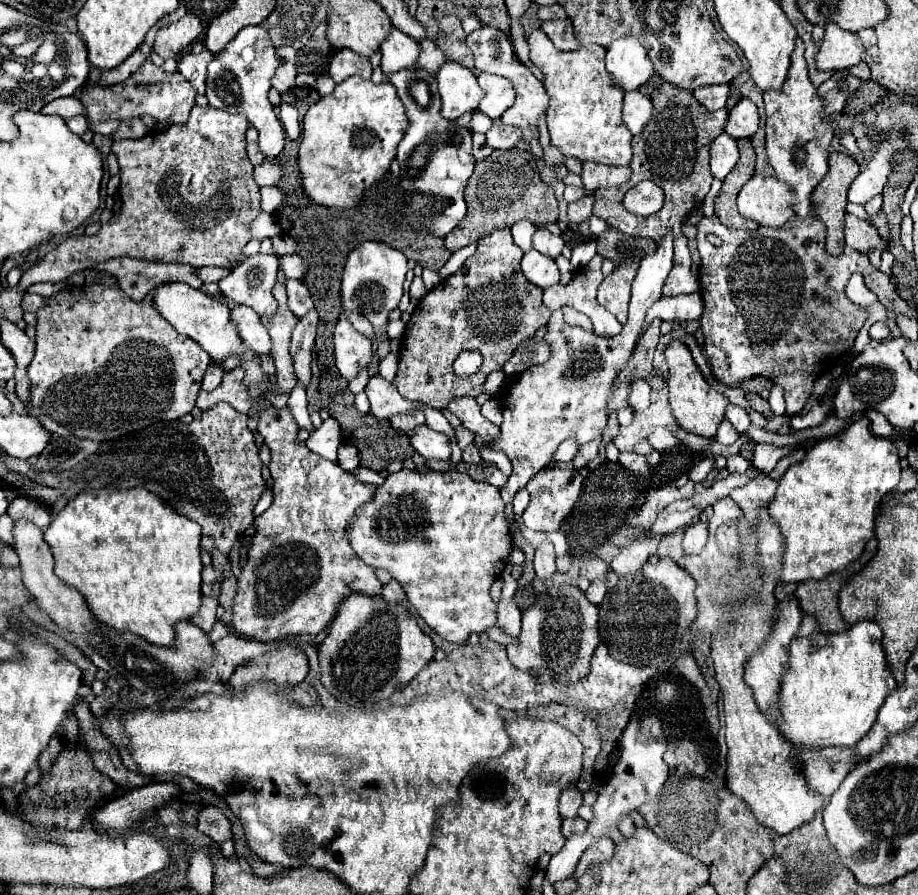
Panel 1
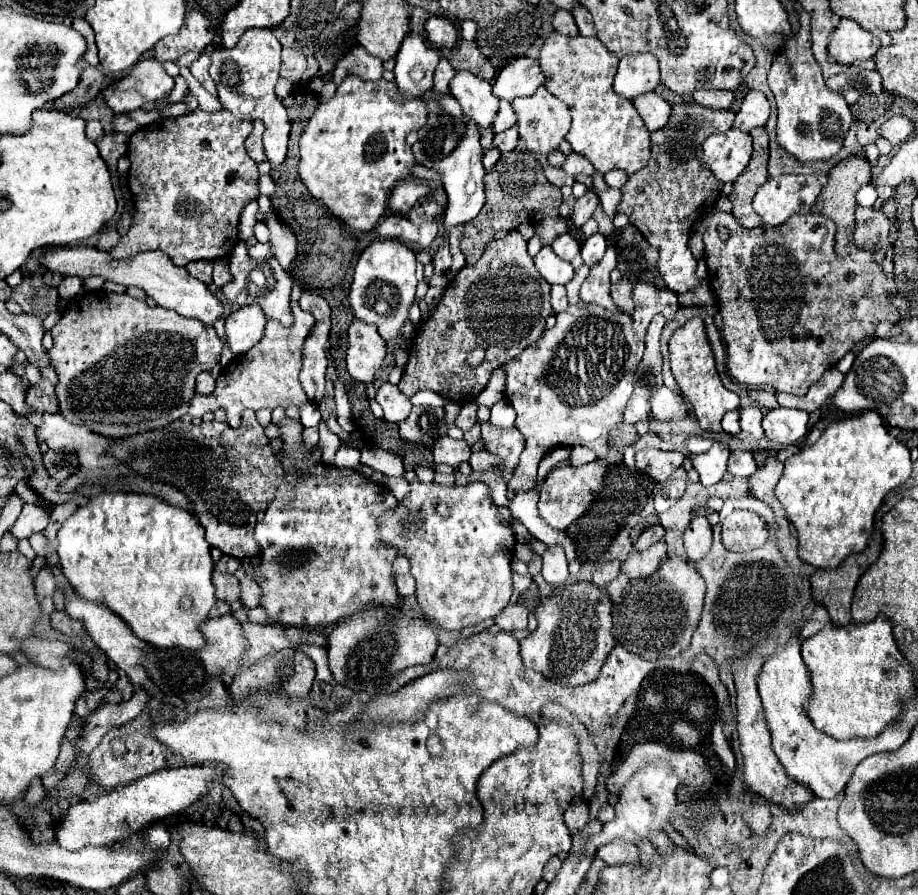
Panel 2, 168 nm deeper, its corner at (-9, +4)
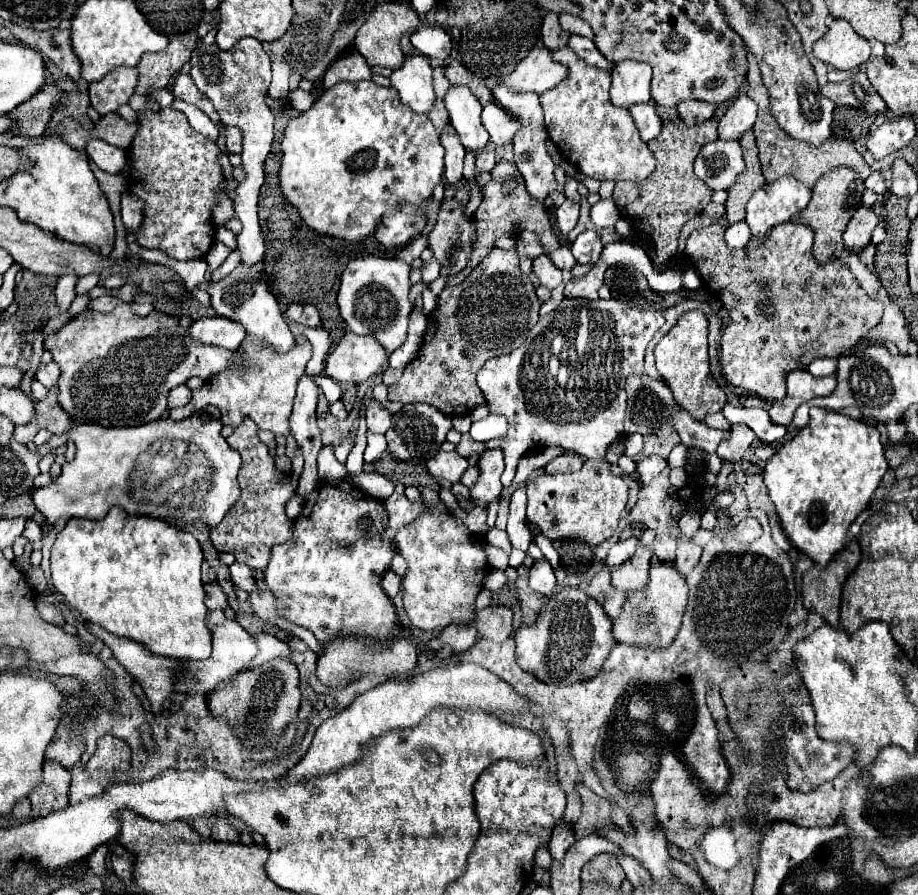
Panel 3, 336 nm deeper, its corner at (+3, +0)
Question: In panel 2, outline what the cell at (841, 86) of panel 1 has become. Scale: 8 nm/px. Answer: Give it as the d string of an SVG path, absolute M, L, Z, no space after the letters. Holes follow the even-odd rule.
M848 66L838 76L826 80L826 86L832 92L838 92L846 98L848 104L854 104L862 94L880 94L884 92L880 84L880 74L876 70L864 70L860 66Z

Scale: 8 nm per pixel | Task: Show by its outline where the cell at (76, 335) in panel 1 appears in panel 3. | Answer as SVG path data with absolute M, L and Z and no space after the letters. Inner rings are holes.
M120 302L112 312L92 312L84 310L72 318L58 332L46 336L44 348L52 354L52 360L60 366L58 378L58 400L60 406L78 424L96 424L104 428L120 426L142 426L158 420L168 408L168 392L188 378L200 376L210 378L228 366L240 362L240 352L230 352L220 346L202 344L190 338L188 328L182 328L178 318L154 310L148 316L138 316L132 312L130 304Z

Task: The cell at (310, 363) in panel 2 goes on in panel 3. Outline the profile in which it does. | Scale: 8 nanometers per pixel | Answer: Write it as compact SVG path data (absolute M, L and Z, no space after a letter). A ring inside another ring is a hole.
M302 374L298 380L294 410L290 416L290 430L304 452L304 472L300 476L296 490L302 498L306 498L318 484L316 456L322 448L322 442L320 442L320 430L316 426L316 402L318 402L318 386L312 382L312 378L308 378L308 374Z

